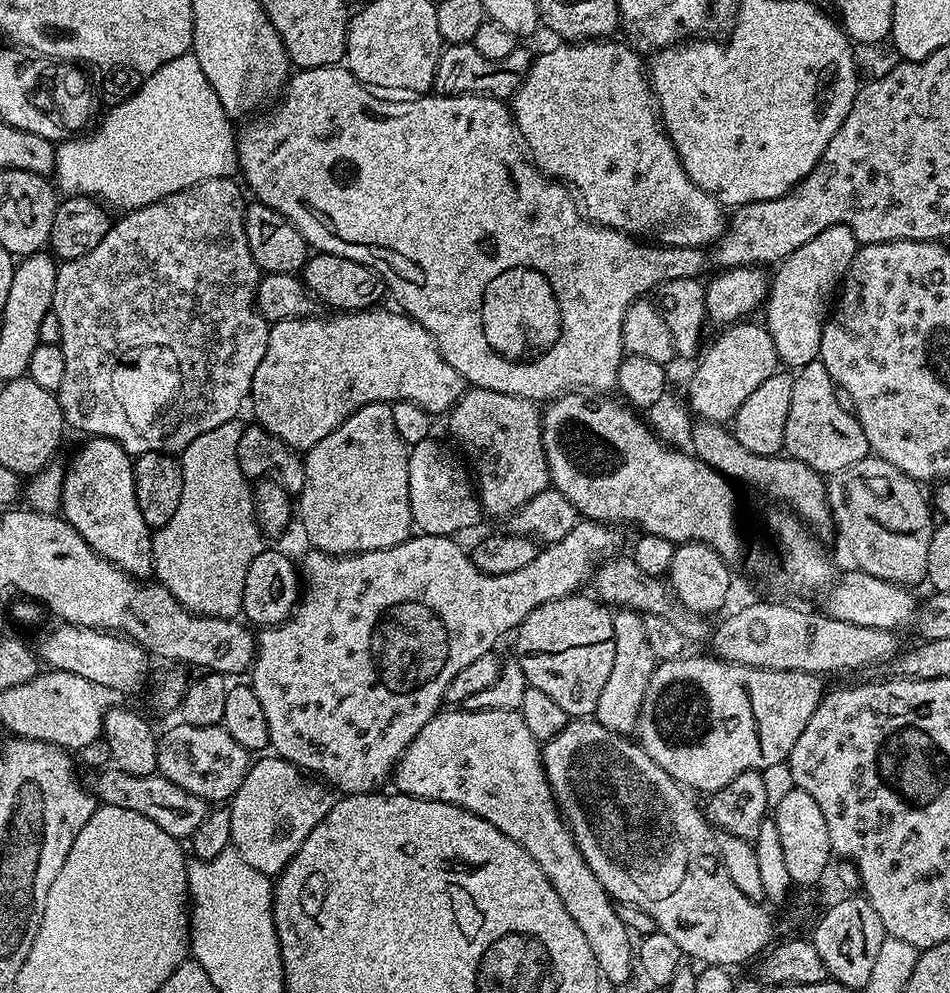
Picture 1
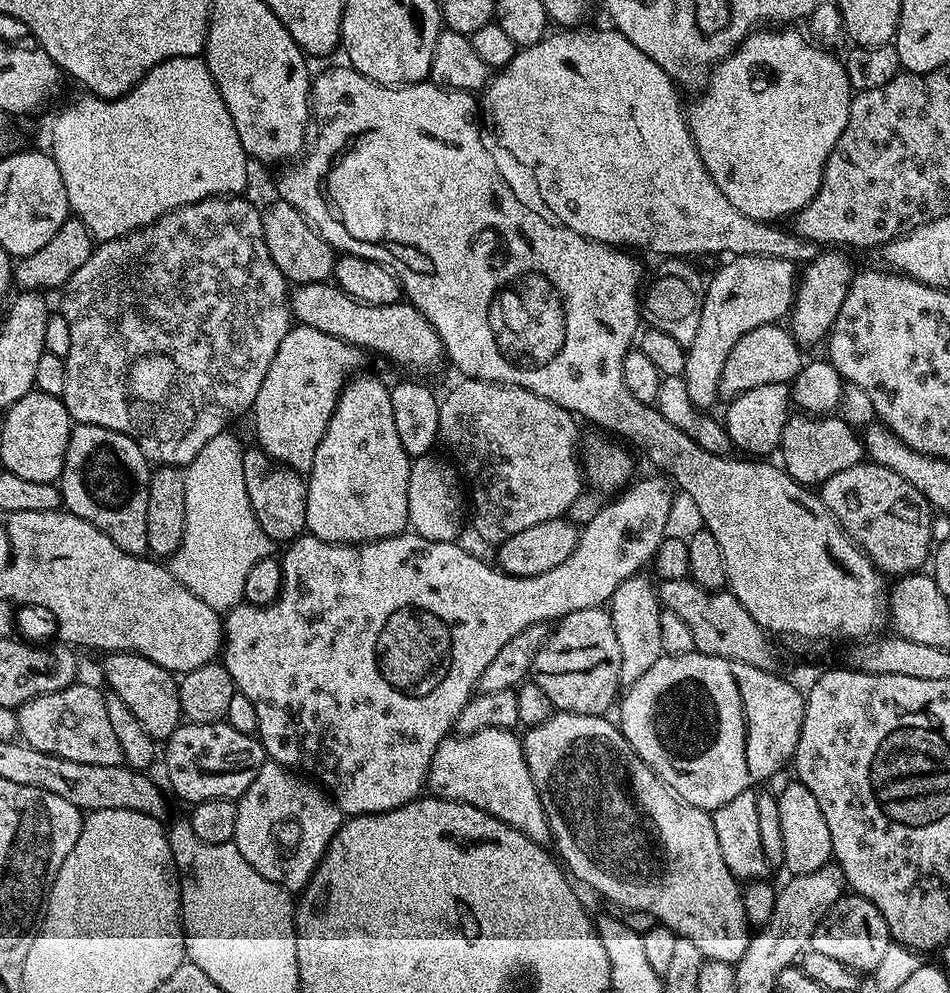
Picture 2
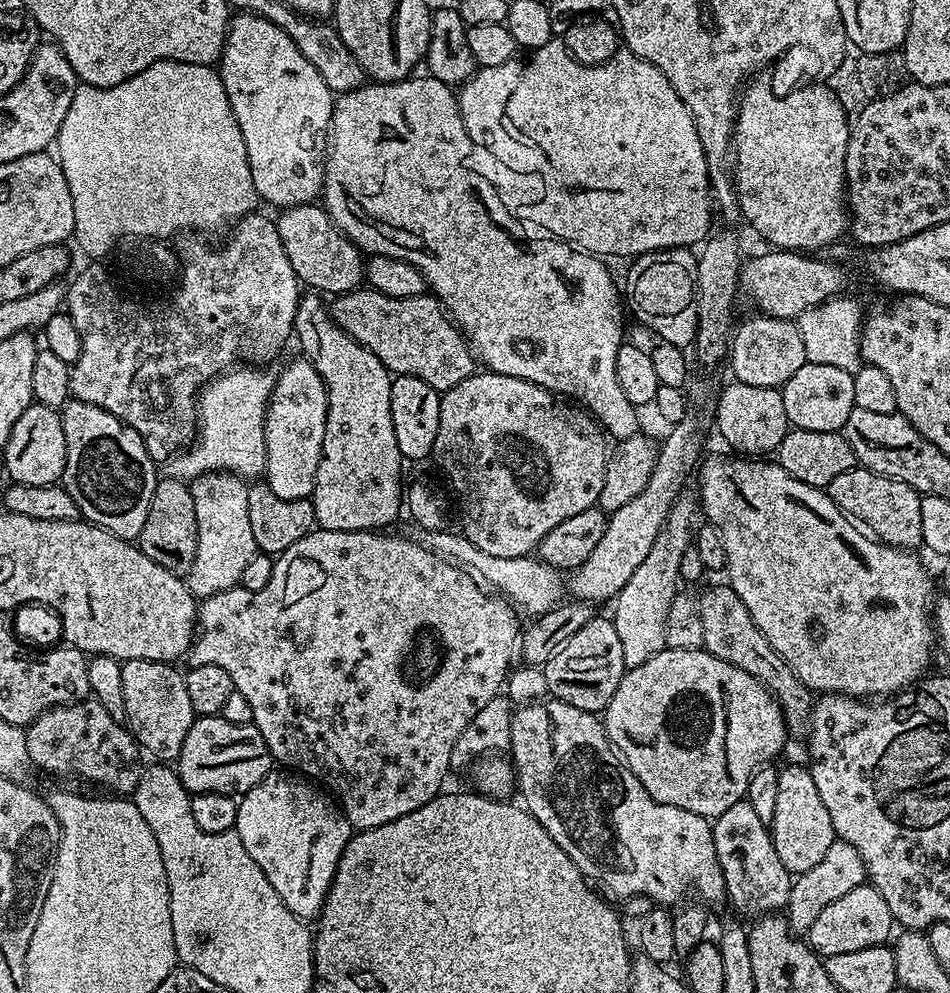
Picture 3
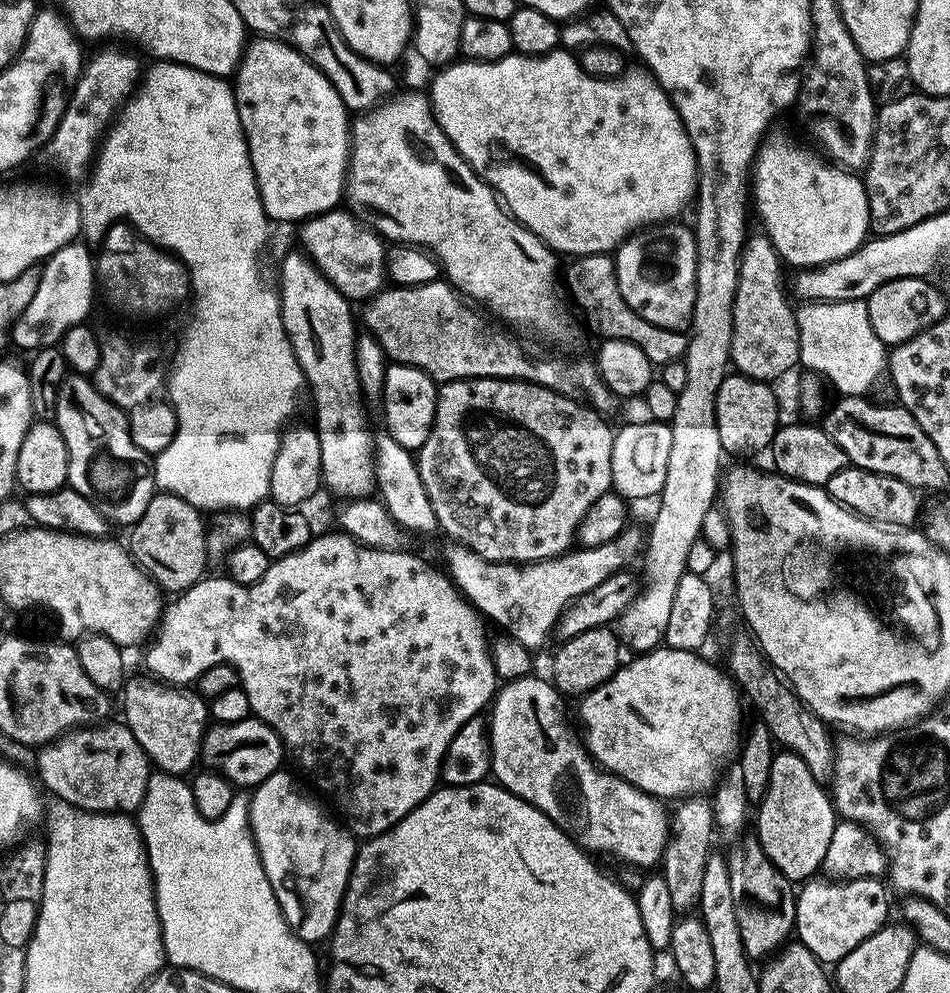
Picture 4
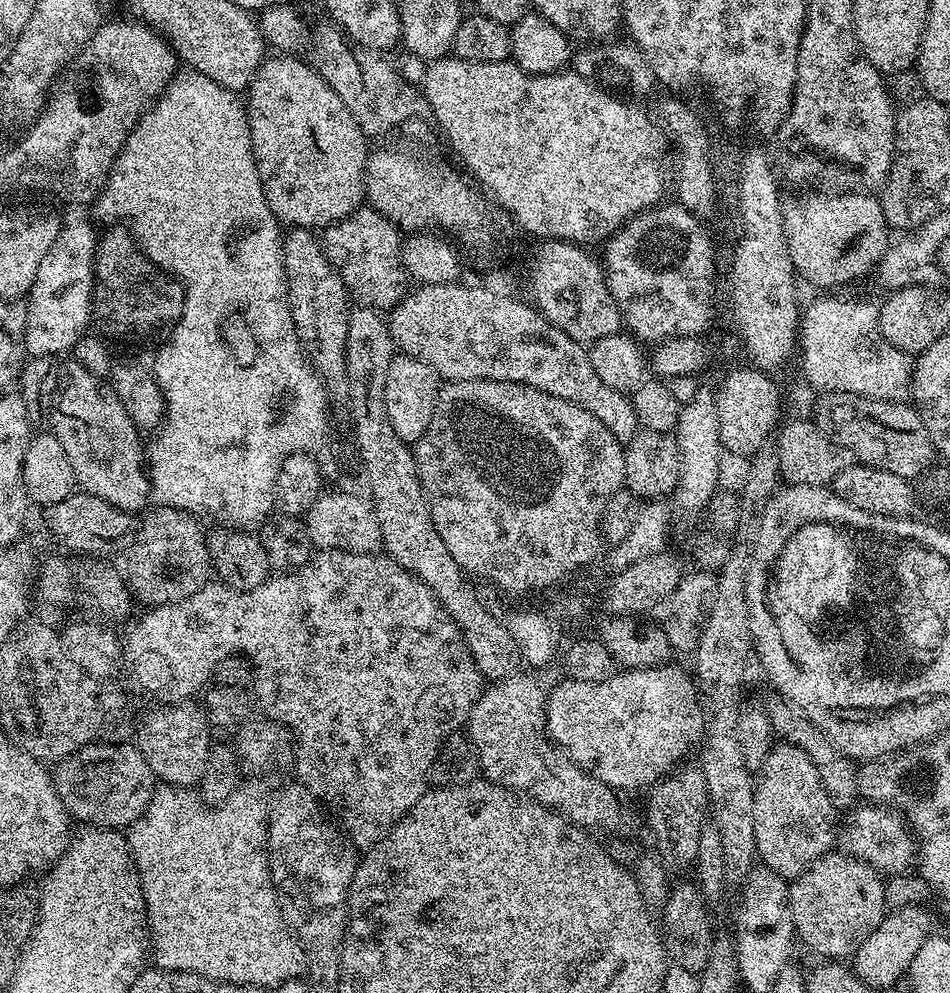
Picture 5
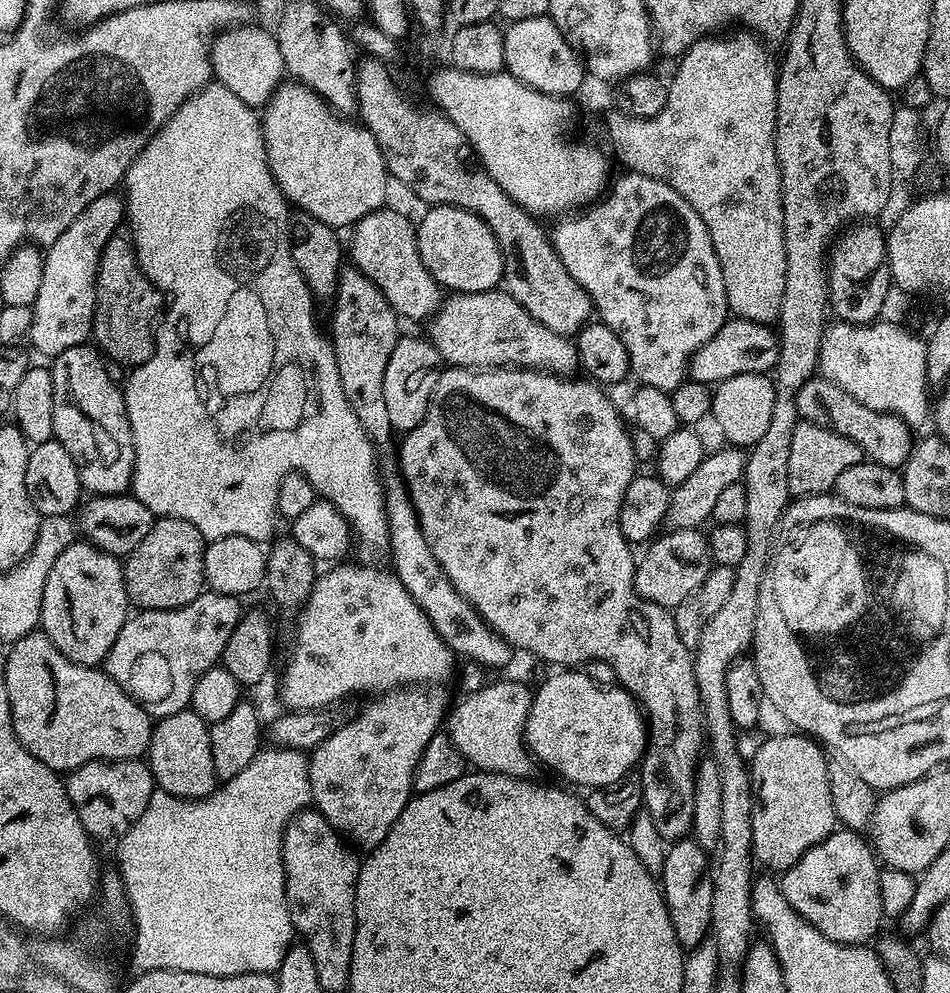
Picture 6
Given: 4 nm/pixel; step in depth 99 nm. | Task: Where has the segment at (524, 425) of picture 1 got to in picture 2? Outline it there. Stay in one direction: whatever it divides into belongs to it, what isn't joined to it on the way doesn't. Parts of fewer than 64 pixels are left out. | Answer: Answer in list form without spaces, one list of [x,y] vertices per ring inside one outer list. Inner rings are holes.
[[[464,378],[459,382],[461,384],[454,385],[445,396],[442,396],[438,422],[440,423],[440,440],[452,451],[453,457],[451,456],[451,459],[458,465],[459,471],[466,481],[466,492],[470,497],[470,528],[473,528],[486,543],[492,544],[491,546],[499,546],[506,538],[511,538],[514,534],[519,534],[530,526],[538,526],[538,522],[561,519],[567,513],[570,505],[586,488],[586,481],[582,475],[582,464],[578,459],[577,417],[546,398],[542,398],[525,388],[519,388],[517,384],[496,384],[492,380],[474,380],[471,378]]]

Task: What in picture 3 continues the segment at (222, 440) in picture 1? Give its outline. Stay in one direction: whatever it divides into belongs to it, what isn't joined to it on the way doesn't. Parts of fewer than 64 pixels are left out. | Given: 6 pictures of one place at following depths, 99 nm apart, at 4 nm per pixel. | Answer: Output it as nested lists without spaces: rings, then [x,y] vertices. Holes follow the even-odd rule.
[[[205,472],[191,481],[190,487],[198,518],[198,550],[186,583],[193,596],[203,598],[237,587],[242,570],[246,570],[250,558],[258,555],[258,549],[250,531],[249,485],[241,477],[232,472]]]

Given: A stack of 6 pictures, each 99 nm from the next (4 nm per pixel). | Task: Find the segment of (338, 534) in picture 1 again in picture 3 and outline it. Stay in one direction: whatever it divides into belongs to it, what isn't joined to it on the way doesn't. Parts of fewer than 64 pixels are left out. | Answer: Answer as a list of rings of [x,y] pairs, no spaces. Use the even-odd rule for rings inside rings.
[[[320,294],[301,295],[296,308],[295,339],[300,339],[303,359],[308,360],[324,380],[328,395],[326,410],[326,434],[322,442],[322,454],[318,462],[318,474],[311,494],[316,524],[326,530],[339,532],[371,532],[384,530],[396,515],[402,512],[402,484],[400,488],[400,464],[398,438],[394,438],[394,424],[390,418],[390,386],[393,377],[386,366],[366,346],[362,346],[346,330],[332,320],[329,305]]]

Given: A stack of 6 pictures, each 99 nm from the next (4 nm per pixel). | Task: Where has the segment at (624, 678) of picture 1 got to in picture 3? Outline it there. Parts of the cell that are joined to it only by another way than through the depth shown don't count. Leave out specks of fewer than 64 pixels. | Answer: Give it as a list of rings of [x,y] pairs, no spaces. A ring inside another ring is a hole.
[[[681,498],[672,505],[662,530],[658,530],[658,538],[654,538],[654,546],[650,546],[650,554],[646,554],[642,566],[638,566],[638,570],[630,574],[630,582],[626,582],[626,586],[622,586],[622,590],[614,598],[616,609],[610,613],[610,619],[618,630],[627,669],[642,666],[642,662],[650,662],[650,658],[654,658],[654,654],[658,654],[666,646],[666,613],[670,611],[670,602],[674,602],[681,583],[678,565],[682,554],[694,540],[692,519],[696,512],[698,516],[695,499]]]

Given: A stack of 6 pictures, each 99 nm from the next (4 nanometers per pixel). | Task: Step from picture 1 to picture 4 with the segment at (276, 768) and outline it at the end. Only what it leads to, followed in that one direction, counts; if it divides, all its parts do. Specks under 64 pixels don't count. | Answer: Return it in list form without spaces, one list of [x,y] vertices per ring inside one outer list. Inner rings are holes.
[[[287,770],[264,779],[249,797],[249,828],[267,881],[292,932],[311,944],[331,935],[356,857],[357,839],[336,820]]]

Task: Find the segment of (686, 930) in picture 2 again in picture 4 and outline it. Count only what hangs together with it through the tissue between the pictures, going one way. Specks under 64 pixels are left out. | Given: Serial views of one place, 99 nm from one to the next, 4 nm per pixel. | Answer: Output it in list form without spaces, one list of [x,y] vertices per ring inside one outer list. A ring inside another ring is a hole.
[[[533,674],[507,681],[497,691],[490,705],[491,775],[495,783],[542,810],[550,822],[557,824],[585,852],[605,852],[628,864],[637,864],[640,868],[648,868],[651,864],[659,865],[670,837],[669,809],[664,809],[657,797],[606,771],[588,755],[583,739],[567,728],[565,697],[555,684],[547,679],[539,680],[538,676]]]

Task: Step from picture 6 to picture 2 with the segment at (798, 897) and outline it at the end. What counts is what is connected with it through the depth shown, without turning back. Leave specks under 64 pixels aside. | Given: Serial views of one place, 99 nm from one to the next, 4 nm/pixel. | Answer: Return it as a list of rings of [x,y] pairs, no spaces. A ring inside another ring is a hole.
[[[845,894],[822,918],[822,922],[812,935],[811,951],[826,954],[837,959],[858,974],[875,972],[882,954],[886,954],[886,946],[890,942],[886,918],[866,898],[855,894]]]

